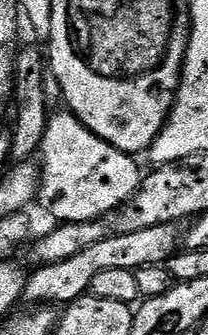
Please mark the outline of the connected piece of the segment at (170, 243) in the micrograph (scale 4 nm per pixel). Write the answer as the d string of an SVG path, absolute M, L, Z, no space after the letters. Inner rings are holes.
M164 223L159 226L152 226L151 229L141 229L138 232L113 235L103 241L96 242L95 245L88 246L83 252L77 253L74 257L69 257L65 261L47 263L38 266L28 274L25 283L24 300L33 305L68 305L80 299L86 294L92 278L96 274L108 269L127 269L128 271L137 270L141 267L160 266L168 262L171 255L176 254L179 247L179 237L175 235L179 230L176 224Z

